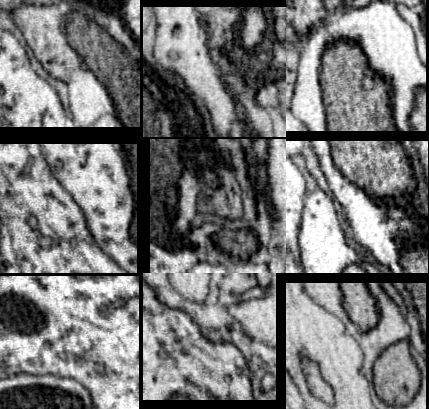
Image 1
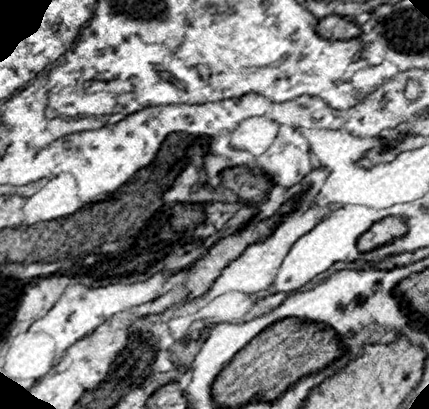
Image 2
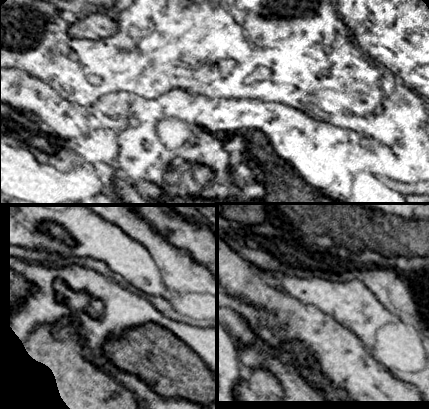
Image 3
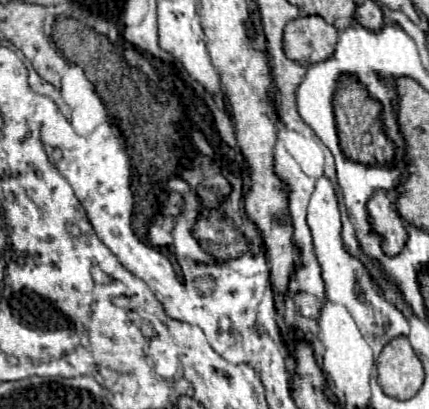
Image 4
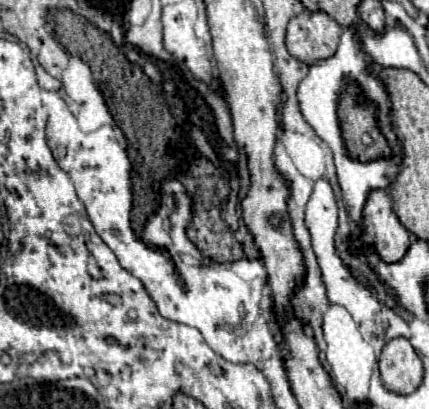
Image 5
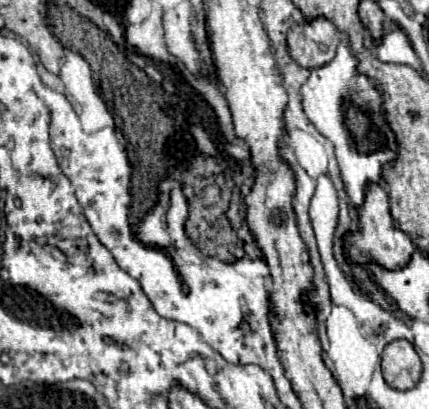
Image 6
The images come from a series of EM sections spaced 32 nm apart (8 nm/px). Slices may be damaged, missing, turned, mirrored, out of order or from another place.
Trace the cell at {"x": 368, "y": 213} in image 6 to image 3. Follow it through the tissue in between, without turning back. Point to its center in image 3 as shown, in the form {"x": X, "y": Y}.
{"x": 79, "y": 302}

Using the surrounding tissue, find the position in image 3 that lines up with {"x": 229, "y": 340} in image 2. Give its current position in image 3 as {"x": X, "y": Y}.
{"x": 208, "y": 342}

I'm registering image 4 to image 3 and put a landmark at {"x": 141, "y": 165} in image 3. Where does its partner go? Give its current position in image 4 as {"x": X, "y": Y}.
{"x": 250, "y": 280}

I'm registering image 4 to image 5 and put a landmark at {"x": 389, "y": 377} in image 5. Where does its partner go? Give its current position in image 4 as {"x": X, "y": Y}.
{"x": 389, "y": 381}

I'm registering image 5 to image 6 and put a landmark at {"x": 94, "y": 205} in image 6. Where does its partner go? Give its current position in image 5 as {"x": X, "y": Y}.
{"x": 94, "y": 203}

